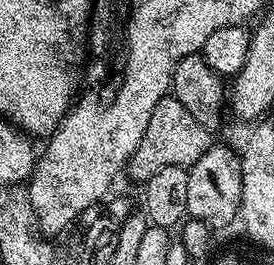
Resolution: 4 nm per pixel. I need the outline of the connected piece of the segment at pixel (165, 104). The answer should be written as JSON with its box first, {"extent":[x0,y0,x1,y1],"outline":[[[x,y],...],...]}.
{"extent":[126,97,214,185],"outline":[[[165,97],[158,101],[158,105],[154,105],[154,113],[150,113],[150,125],[146,125],[146,133],[138,149],[134,149],[134,153],[128,158],[126,175],[137,179],[137,184],[143,185],[150,177],[154,177],[154,173],[158,173],[158,169],[190,168],[194,161],[198,161],[198,157],[202,157],[214,146],[212,135],[213,132],[199,124],[180,101],[173,97]]]}

